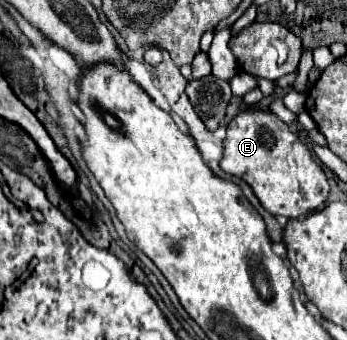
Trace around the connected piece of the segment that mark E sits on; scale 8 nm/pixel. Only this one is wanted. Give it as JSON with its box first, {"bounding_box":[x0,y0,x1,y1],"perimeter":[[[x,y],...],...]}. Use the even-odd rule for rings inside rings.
{"bounding_box":[221,109,329,219],"perimeter":[[[247,109],[235,115],[227,125],[223,147],[221,169],[245,179],[271,215],[293,219],[319,209],[327,201],[329,181],[321,165],[313,159],[307,143],[303,143],[297,133],[291,133],[289,125],[279,121],[271,111]]]}

